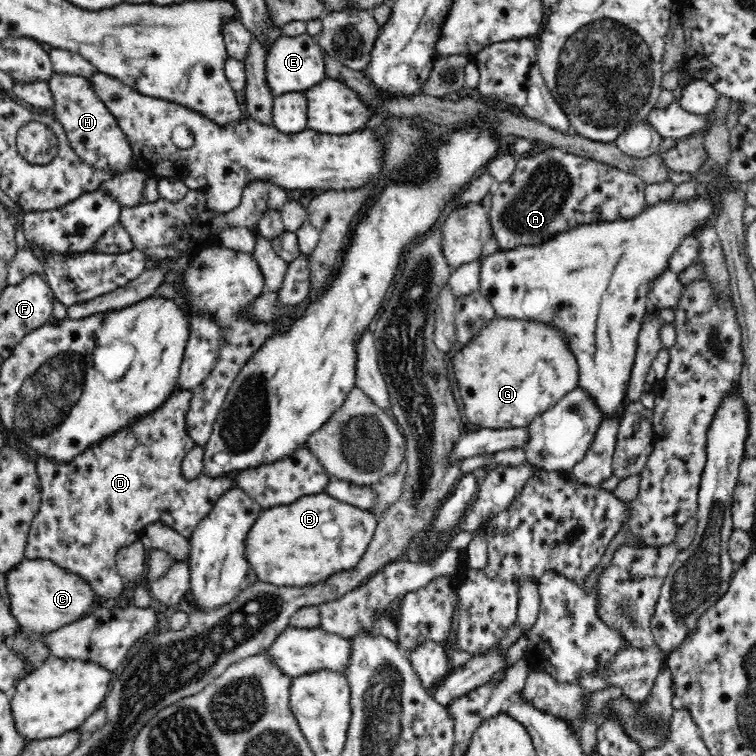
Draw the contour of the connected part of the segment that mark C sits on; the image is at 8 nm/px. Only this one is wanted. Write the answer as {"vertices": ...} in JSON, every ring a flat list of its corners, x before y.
{"vertices":[[27,560,14,570,5,573,7,590,10,598,11,614,17,620,20,627,35,634,50,634,84,618,91,613,99,604,99,596,84,577,76,572,59,568,48,560]]}

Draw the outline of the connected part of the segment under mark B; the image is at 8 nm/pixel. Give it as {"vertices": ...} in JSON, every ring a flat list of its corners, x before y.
{"vertices":[[326,493,302,496,292,504,264,509,254,522,246,540,247,558,252,564,258,580,278,587,316,586,326,582,330,576,348,572,359,566,370,548,377,527,377,516,372,511,337,500]]}

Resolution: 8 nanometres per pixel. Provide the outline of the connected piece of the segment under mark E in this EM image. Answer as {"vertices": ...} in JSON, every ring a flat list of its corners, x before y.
{"vertices":[[307,32,296,36,296,38,280,36,272,44,272,48,268,50,266,58,267,82,271,92,274,93,274,96,288,92,306,92,327,80,328,72,324,62,325,55,318,39,310,36]]}

